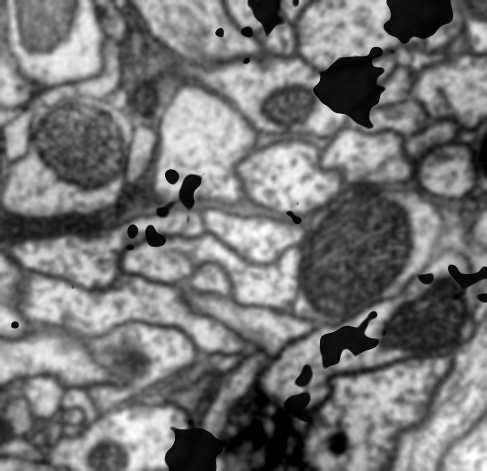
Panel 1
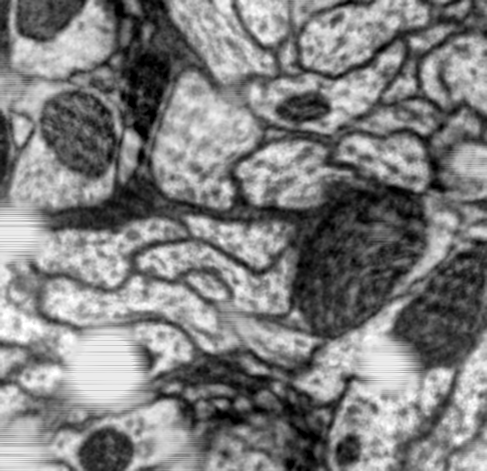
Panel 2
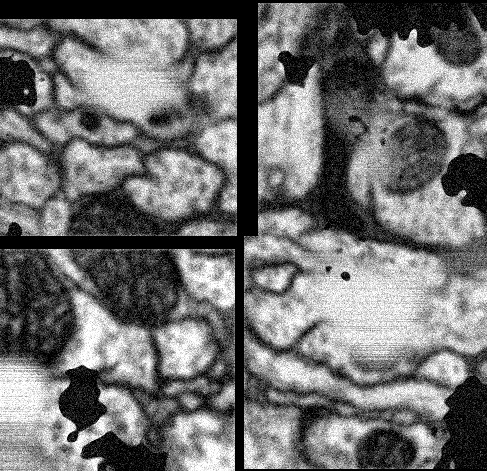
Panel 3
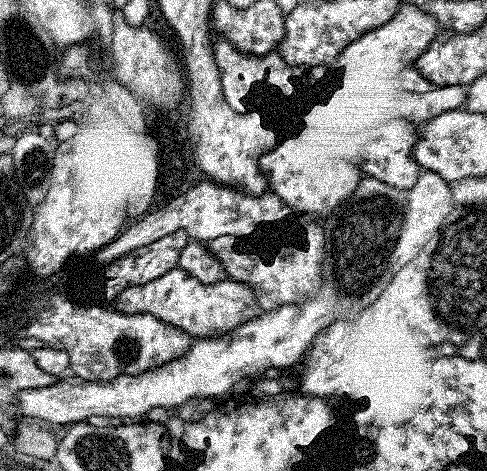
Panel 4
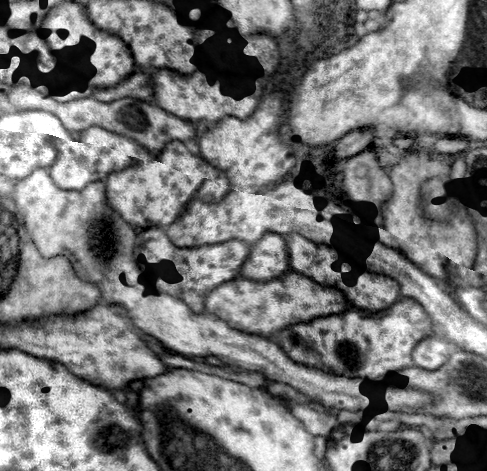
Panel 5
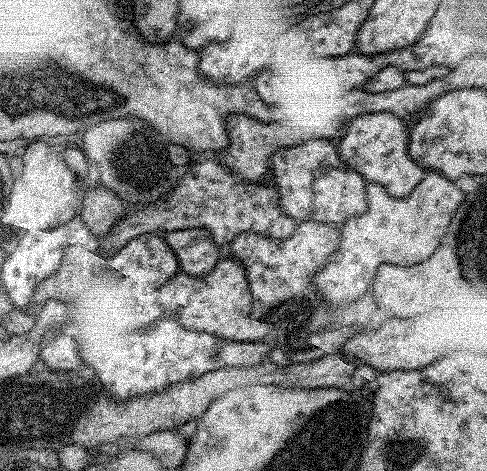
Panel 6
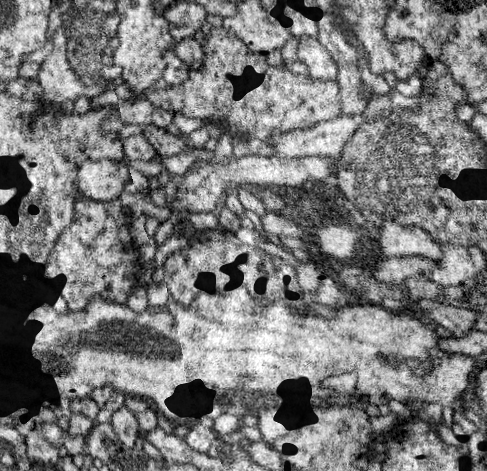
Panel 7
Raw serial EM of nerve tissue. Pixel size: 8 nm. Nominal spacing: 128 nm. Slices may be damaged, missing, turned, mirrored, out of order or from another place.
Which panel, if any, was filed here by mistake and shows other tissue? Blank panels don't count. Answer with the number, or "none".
7

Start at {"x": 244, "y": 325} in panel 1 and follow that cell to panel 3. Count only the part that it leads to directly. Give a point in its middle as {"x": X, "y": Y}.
{"x": 183, "y": 350}

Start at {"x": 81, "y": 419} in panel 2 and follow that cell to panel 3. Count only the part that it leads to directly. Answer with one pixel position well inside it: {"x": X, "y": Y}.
{"x": 404, "y": 418}

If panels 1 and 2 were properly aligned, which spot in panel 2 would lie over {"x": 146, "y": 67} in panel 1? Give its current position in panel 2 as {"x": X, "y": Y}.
{"x": 153, "y": 52}

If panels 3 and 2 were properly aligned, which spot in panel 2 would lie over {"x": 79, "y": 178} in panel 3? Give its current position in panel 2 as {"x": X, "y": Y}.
{"x": 414, "y": 171}

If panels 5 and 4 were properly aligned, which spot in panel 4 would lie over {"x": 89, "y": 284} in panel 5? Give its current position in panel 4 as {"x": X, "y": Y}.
{"x": 374, "y": 293}

